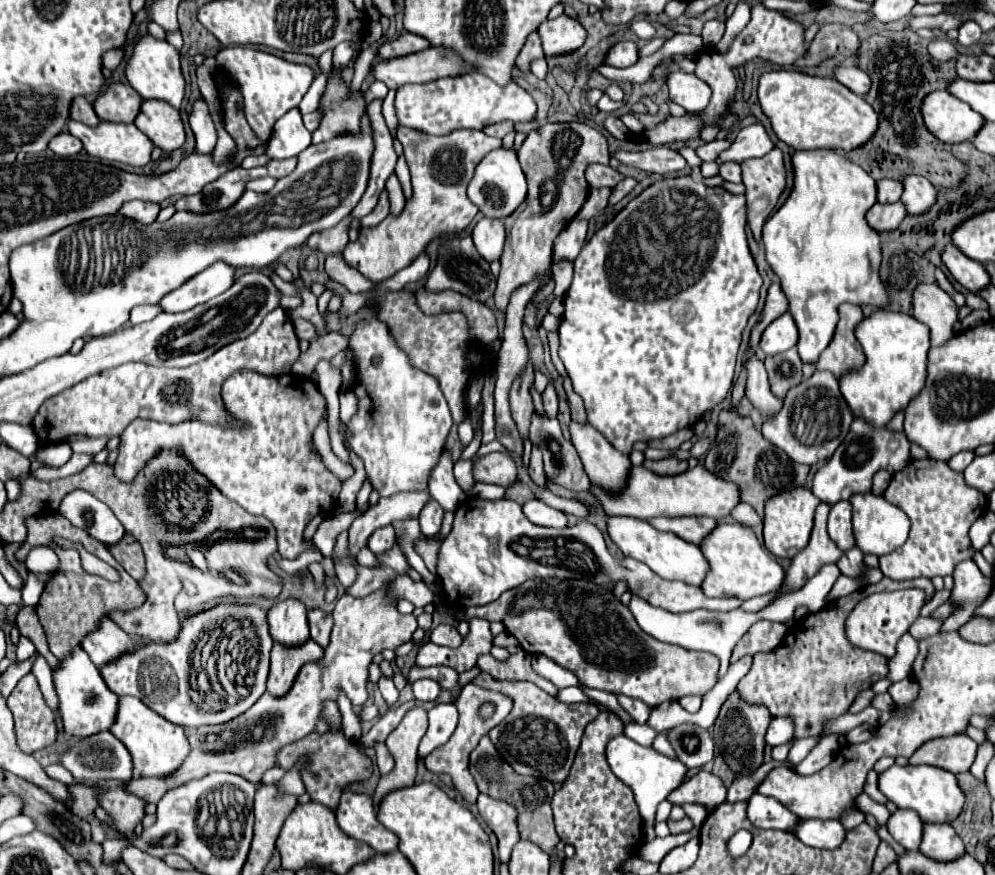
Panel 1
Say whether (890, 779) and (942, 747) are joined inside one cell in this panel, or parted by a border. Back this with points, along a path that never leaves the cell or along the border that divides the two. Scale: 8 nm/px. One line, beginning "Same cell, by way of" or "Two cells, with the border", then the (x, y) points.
Two cells, with the border (909, 764), (915, 766), (936, 766), (937, 768), (944, 768), (945, 770), (948, 770), (949, 772), (952, 772), (956, 775)

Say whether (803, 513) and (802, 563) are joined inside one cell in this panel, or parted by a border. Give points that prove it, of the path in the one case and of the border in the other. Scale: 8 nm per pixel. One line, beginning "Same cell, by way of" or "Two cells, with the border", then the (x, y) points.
Two cells, with the border (792, 559), (807, 547), (814, 528), (817, 506), (822, 503)

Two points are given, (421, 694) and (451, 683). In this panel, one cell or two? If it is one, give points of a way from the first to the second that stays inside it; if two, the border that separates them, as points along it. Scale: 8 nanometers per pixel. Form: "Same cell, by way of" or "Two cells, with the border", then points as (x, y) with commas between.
Two cells, with the border (411, 685), (415, 680), (427, 677), (435, 680), (442, 689)

